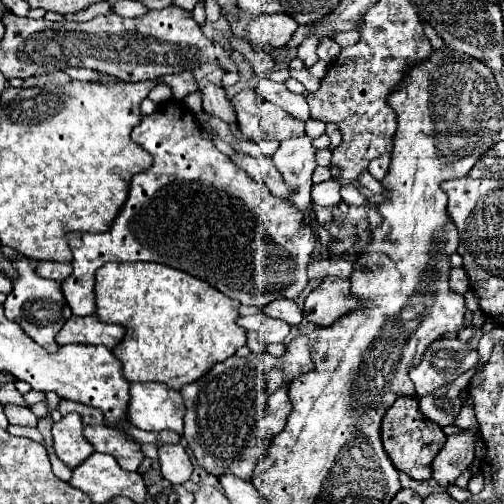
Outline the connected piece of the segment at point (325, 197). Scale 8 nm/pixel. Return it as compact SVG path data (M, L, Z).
M329 179L329 181L325 181L325 183L313 185L313 193L311 193L311 195L313 195L313 201L315 201L317 205L323 205L323 207L327 207L327 205L337 205L337 203L341 201L339 189L341 189L339 181Z

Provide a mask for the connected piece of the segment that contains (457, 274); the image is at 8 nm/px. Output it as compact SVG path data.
M453 267L449 285L451 285L453 291L457 291L457 293L461 293L461 295L469 289L469 279L467 279L467 273L465 273L463 267Z

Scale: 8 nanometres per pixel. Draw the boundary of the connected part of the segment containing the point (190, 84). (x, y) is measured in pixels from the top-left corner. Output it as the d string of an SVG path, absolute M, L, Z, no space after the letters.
M191 70L183 71L178 74L165 75L161 81L165 81L167 85L175 93L191 93L198 90L198 84L193 78Z

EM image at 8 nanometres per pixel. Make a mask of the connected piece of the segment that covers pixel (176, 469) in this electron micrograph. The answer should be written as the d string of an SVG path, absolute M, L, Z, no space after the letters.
M161 445L159 447L159 463L163 479L181 485L191 479L193 465L187 451L181 445Z

